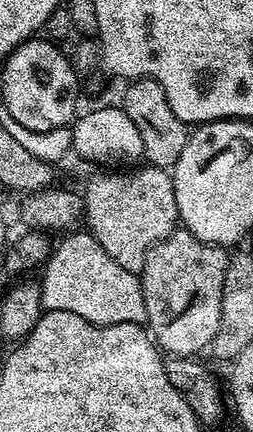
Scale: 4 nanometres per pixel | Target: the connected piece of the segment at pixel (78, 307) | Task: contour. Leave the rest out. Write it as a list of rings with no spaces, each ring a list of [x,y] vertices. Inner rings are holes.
[[[68,232],[60,243],[55,243],[49,253],[48,261],[42,267],[44,275],[38,278],[40,283],[40,304],[44,310],[61,310],[74,312],[74,316],[82,316],[82,320],[90,320],[99,326],[110,324],[126,324],[127,322],[147,323],[146,300],[142,296],[142,284],[139,273],[132,273],[116,264],[89,232]]]

